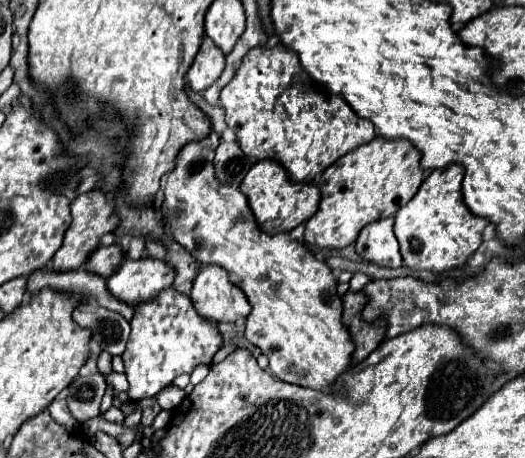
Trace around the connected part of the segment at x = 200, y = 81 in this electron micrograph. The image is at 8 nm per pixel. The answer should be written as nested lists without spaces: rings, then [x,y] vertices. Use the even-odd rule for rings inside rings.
[[[203,37],[199,53],[191,69],[187,71],[189,87],[193,91],[203,93],[209,85],[213,85],[219,79],[223,69],[225,69],[225,55],[221,53],[221,49],[217,49],[217,45],[213,45],[213,41],[209,41],[209,37]]]

